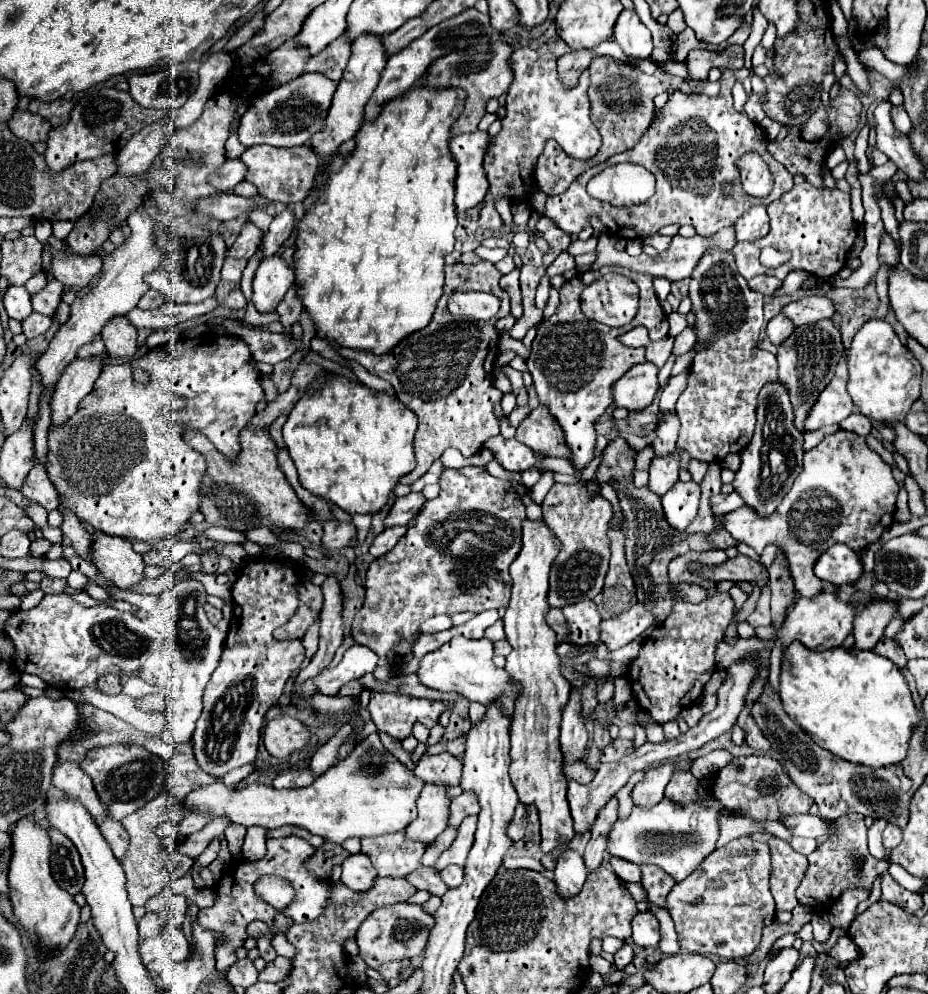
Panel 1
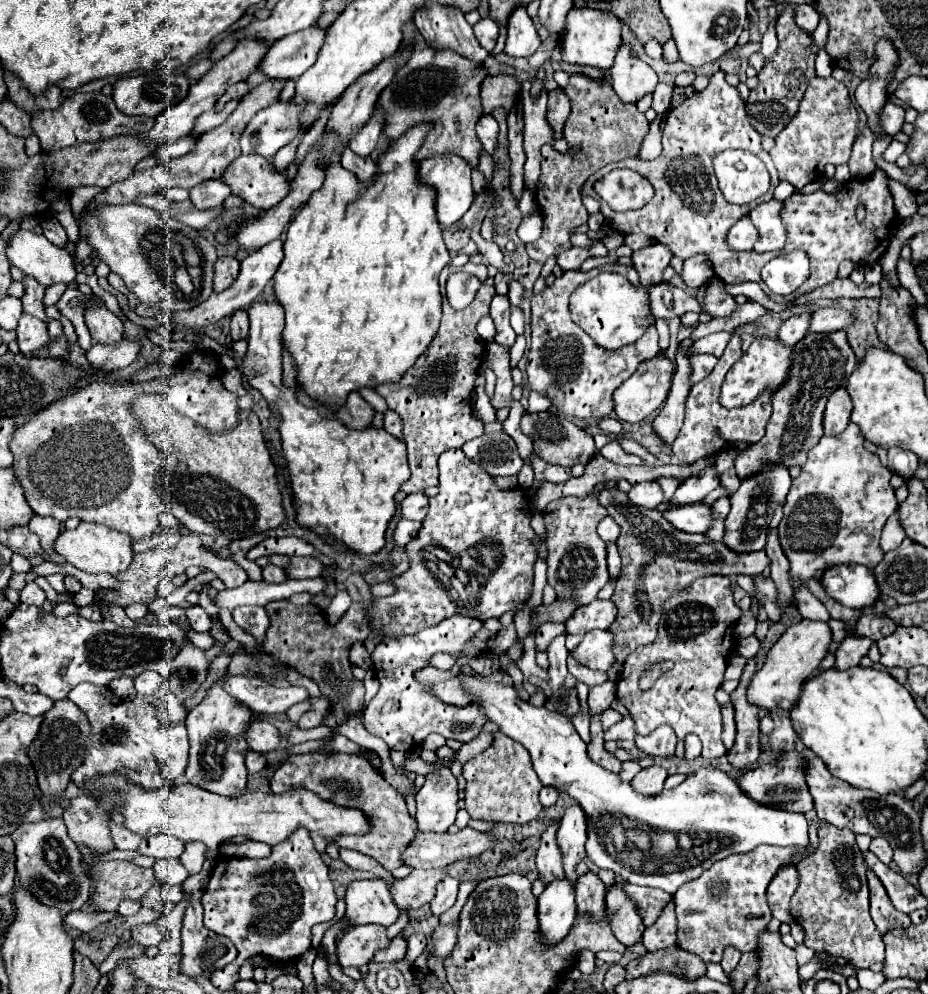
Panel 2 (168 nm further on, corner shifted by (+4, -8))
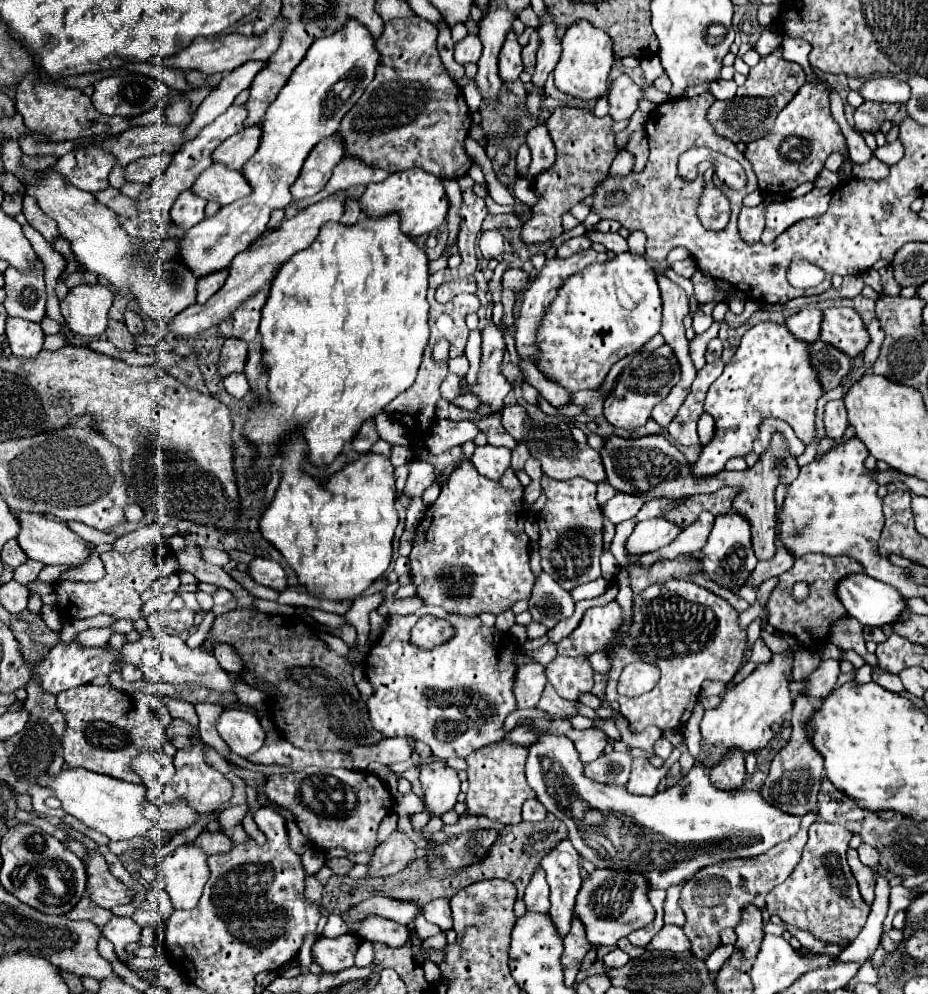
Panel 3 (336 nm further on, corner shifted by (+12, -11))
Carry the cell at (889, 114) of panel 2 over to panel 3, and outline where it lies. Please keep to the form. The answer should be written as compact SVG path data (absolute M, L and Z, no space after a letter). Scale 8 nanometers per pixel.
M866 101L862 103L856 113L854 113L854 119L856 119L856 129L860 133L864 131L870 131L870 129L880 129L880 125L884 121L892 121L894 115L898 113L900 105L898 103L876 103L876 101Z

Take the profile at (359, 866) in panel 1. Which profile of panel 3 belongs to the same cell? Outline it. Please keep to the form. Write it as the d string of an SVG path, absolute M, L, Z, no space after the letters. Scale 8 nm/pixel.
M368 917L358 929L358 935L366 937L368 941L386 943L390 947L404 947L404 943L408 943L410 939L410 931L404 925L392 923L382 917Z

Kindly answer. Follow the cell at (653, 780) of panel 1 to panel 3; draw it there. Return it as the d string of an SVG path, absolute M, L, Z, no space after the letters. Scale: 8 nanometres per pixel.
M640 755L632 759L632 773L626 789L634 795L656 795L658 793L658 783L666 775L666 769L656 769L648 757Z

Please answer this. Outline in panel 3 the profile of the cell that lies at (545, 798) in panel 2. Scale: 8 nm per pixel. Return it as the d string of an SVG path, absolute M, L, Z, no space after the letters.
M528 799L526 803L524 803L524 807L522 807L522 819L524 821L532 821L532 823L536 823L536 821L542 821L544 817L546 817L546 809L544 809L544 805L538 801L538 799Z

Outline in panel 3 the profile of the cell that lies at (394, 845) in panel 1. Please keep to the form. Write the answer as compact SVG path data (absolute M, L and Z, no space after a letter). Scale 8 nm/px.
M316 767L288 775L272 775L266 781L266 795L296 817L300 831L318 851L342 847L358 853L374 847L378 825L392 809L392 795L384 783L368 771Z

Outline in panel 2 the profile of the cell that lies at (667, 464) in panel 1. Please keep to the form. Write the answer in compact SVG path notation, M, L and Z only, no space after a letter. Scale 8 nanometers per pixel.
M640 482L632 486L628 498L630 502L644 508L660 508L664 502L664 490L660 488L658 482Z

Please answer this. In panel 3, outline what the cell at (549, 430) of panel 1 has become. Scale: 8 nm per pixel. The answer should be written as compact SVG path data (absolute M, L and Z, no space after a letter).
M510 405L502 409L502 425L504 429L518 441L524 439L530 455L536 457L538 461L542 461L542 471L544 475L552 477L552 479L570 479L570 477L584 477L590 479L594 483L602 483L606 481L606 473L602 467L602 459L600 453L594 451L588 443L576 443L572 435L566 435L564 431L560 431L556 425L546 423L546 425L538 425L538 423L526 423L526 409L522 405Z

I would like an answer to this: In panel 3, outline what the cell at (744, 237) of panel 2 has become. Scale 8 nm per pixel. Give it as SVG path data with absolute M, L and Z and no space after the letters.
M776 195L772 199L764 199L758 207L744 207L740 211L740 217L738 217L738 227L740 227L740 235L744 237L744 241L748 243L756 243L762 235L762 229L764 229L764 205L768 203L778 203L782 201L782 195Z

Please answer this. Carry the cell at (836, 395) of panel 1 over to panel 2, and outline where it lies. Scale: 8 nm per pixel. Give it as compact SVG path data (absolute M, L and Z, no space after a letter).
M838 388L826 404L824 410L824 434L826 436L836 436L846 430L852 414L852 400L846 388Z

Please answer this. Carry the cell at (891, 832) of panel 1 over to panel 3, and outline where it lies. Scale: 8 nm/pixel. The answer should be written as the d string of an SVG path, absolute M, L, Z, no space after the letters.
M862 843L862 845L858 847L858 855L860 855L860 861L862 861L864 865L870 865L870 867L876 867L876 865L878 865L878 851L876 851L874 847Z

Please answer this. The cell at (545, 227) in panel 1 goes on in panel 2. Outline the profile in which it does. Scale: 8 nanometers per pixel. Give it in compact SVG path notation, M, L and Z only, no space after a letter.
M574 74L570 76L570 82L564 90L572 100L572 112L568 116L568 122L564 124L564 138L568 142L580 142L584 150L578 156L570 156L569 150L560 153L549 144L541 148L541 174L536 202L543 212L543 232L540 240L526 244L528 256L540 264L544 264L550 256L558 256L560 252L572 248L570 230L586 224L588 212L580 202L580 186L584 184L584 180L610 162L638 156L642 138L648 132L648 120L636 108L636 104L624 104L616 96L612 84L608 84L606 80L594 80L584 74Z

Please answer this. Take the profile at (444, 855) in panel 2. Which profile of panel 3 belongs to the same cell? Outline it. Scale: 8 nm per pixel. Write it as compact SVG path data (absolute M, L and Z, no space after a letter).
M394 831L384 843L380 843L368 863L366 879L370 877L390 877L410 865L410 857L416 845L404 835Z

